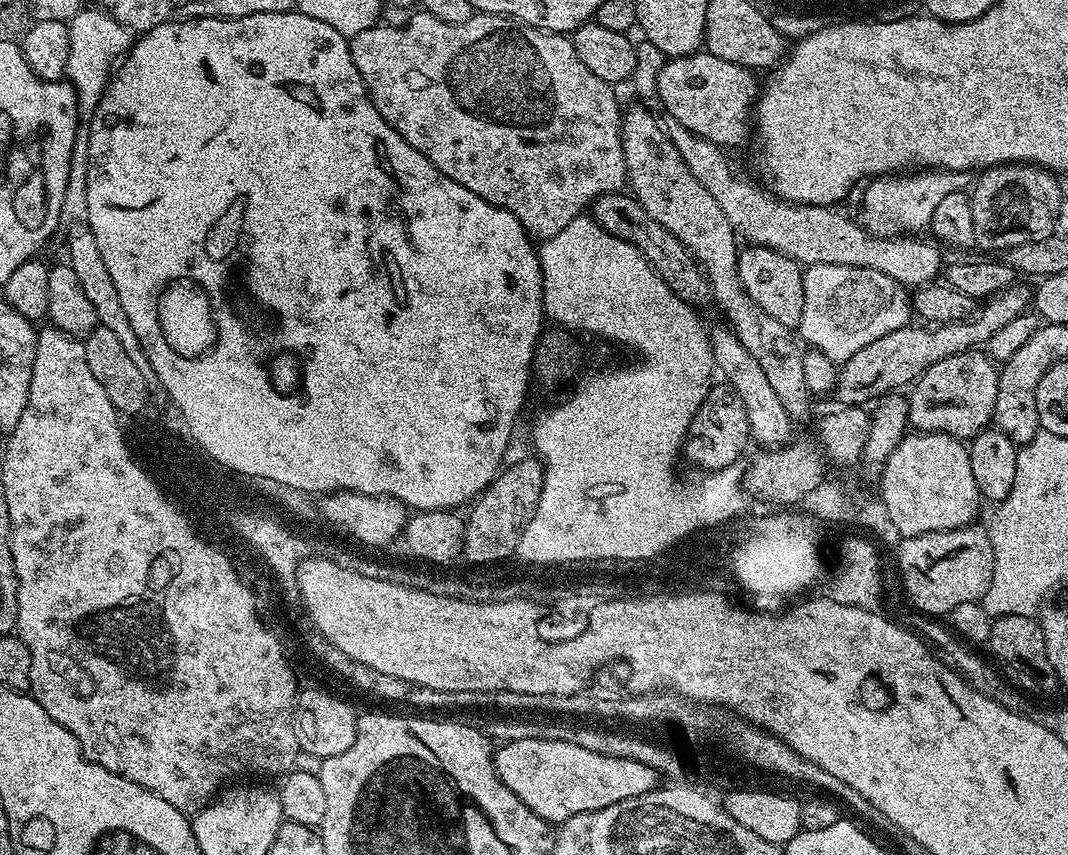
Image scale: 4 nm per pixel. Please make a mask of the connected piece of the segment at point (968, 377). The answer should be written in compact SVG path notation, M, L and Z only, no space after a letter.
M984 350L959 352L950 358L942 358L942 362L934 362L907 393L909 425L918 432L937 432L971 442L993 423L999 377L997 361L990 359Z

